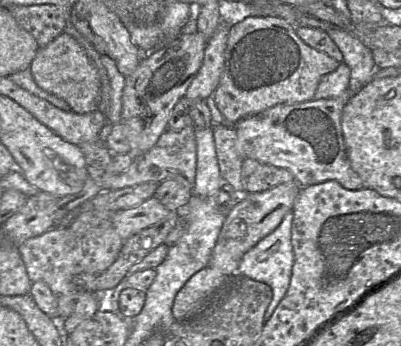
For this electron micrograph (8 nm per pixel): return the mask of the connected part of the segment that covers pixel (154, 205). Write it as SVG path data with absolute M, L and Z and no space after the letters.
M156 197L144 201L138 206L116 211L111 221L102 220L97 228L83 233L74 233L69 226L56 227L46 233L26 240L19 246L19 253L25 264L32 283L46 283L58 302L55 321L64 320L73 311L75 293L86 291L73 283L73 278L81 273L96 274L108 269L114 261L124 242L167 217L171 212Z

